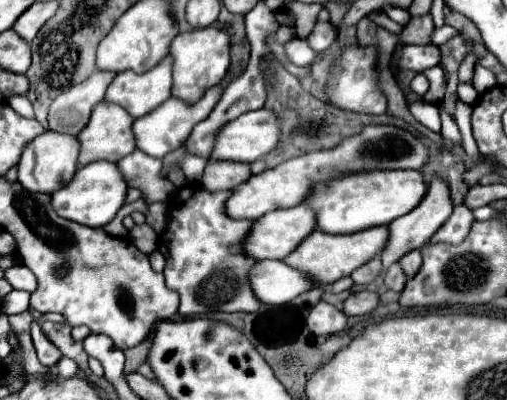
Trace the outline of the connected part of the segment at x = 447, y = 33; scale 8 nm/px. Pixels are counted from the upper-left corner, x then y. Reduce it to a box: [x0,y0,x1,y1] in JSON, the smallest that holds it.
[433,25,459,45]

